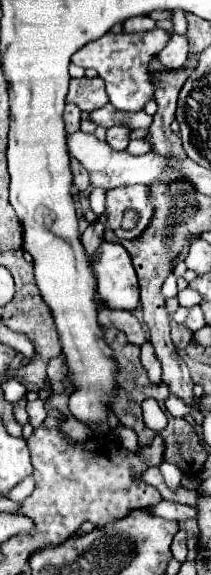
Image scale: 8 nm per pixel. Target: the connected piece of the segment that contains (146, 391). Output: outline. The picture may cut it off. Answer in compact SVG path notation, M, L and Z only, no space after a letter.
M115 327L105 329L105 341L111 345L113 355L115 355L117 363L119 363L119 375L117 375L119 399L117 399L115 405L113 405L113 413L119 417L119 421L121 421L125 427L129 427L129 429L133 429L133 431L137 433L141 447L149 447L149 443L155 439L157 431L153 431L153 429L149 429L149 427L145 425L145 421L143 421L143 411L141 411L141 403L143 403L147 397L153 397L153 399L157 399L159 403L165 403L165 399L169 397L169 387L167 387L163 381L157 383L157 385L149 381L149 375L147 375L147 371L145 371L145 367L141 365L141 359L139 359L139 345L129 343L123 331L119 331L119 329L115 329Z

